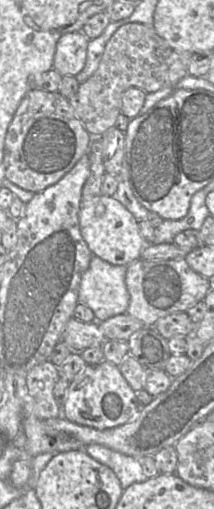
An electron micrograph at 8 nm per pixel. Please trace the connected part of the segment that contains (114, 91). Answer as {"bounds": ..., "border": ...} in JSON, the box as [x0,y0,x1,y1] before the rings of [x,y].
{"bounds":[68,23,172,136],"border":[[[128,23],[119,27],[107,41],[96,71],[85,82],[81,83],[77,93],[68,99],[87,132],[91,136],[103,136],[109,129],[115,127],[116,119],[121,113],[122,95],[127,89],[137,87],[145,93],[151,93],[166,87],[168,57],[172,51],[152,25]]]}

